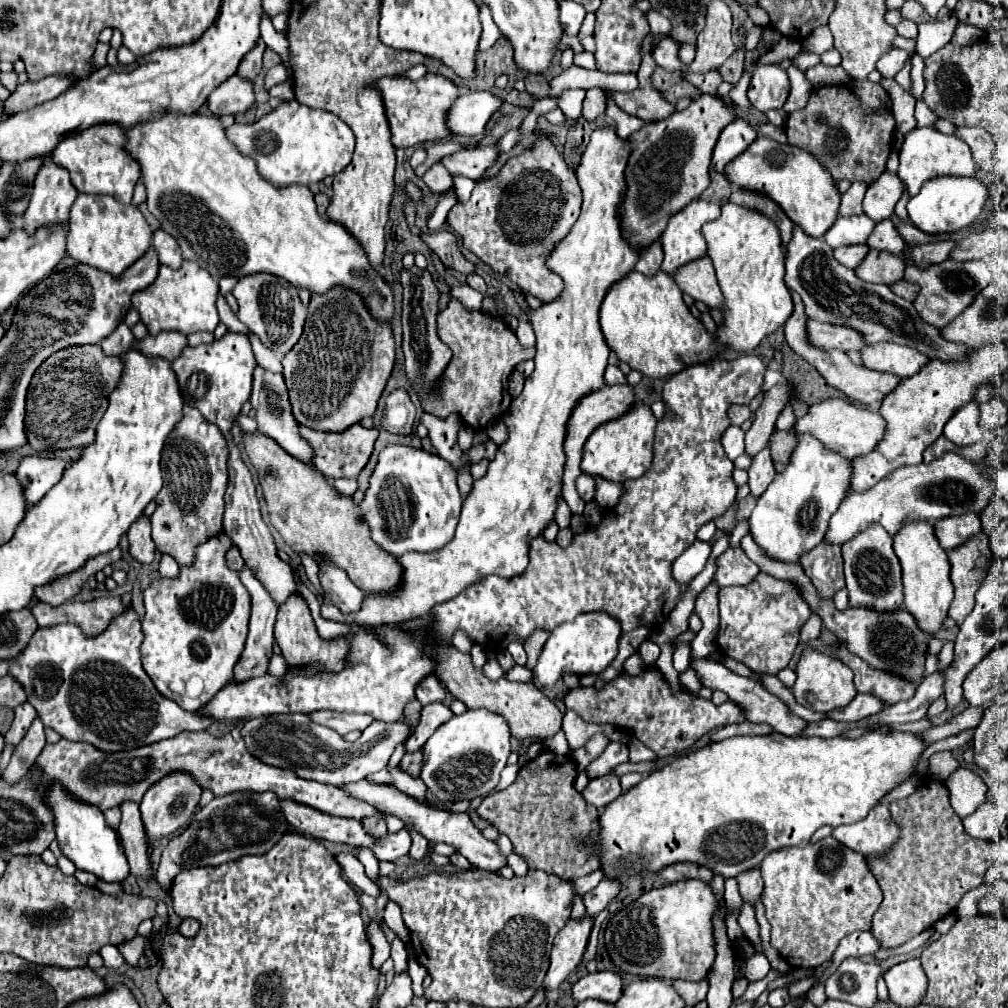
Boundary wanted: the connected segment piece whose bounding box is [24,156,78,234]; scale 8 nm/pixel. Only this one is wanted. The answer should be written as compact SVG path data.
M50 156L44 158L44 164L34 180L30 206L24 212L26 232L32 234L40 226L66 222L76 196L78 190L74 190L68 170L52 162Z

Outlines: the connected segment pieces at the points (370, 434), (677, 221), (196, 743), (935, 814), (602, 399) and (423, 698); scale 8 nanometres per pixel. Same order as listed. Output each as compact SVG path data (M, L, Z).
M360 424L350 426L344 432L320 432L320 430L310 430L304 426L304 430L300 432L304 440L308 440L314 446L314 466L316 470L320 470L326 478L336 480L336 478L356 478L360 474L360 470L366 466L372 450L374 450L374 442L378 438L378 430L376 428L362 428Z
M702 198L690 202L686 208L682 208L678 214L674 214L666 226L666 230L662 232L662 248L664 248L664 262L662 262L662 270L668 274L668 276L674 276L676 270L680 270L680 266L692 262L692 260L698 260L702 256L706 256L708 252L708 246L706 246L706 240L702 236L702 226L706 222L712 222L720 216L720 206L714 204L714 202L706 202Z
M242 722L234 726L232 732L228 732L222 738L214 738L210 734L202 732L184 732L174 738L154 742L150 746L142 746L136 750L128 752L100 752L94 746L86 742L70 742L70 740L60 740L56 744L46 744L42 754L36 758L38 766L44 770L44 778L48 782L62 782L74 796L98 806L102 812L114 806L120 806L124 800L134 800L140 802L144 792L158 780L162 780L166 774L172 772L184 772L198 782L200 788L212 790L214 796L226 796L232 792L274 792L278 798L292 798L300 804L308 804L316 810L322 810L332 816L340 818L354 818L354 820L364 820L368 816L382 818L388 826L390 834L396 834L398 830L404 828L404 822L394 816L384 816L378 812L374 806L368 802L356 800L348 796L342 788L314 782L314 780L304 780L298 778L292 770L268 766L254 758L240 736Z
M930 776L918 786L914 794L910 794L904 800L894 800L890 804L890 814L902 826L902 838L898 840L898 844L892 848L892 852L884 860L874 860L874 862L868 860L884 892L884 902L880 904L872 920L872 934L882 942L884 948L898 948L910 938L934 926L934 922L938 922L940 918L952 914L956 910L958 900L966 892L970 892L972 888L984 882L984 874L990 868L993 859L989 860L987 841L970 838L966 834L962 826L962 818L950 806L948 788Z
M602 386L586 396L582 396L578 400L578 406L572 410L570 422L568 422L568 430L566 430L566 442L564 442L564 454L566 454L566 464L564 464L564 478L562 478L562 496L568 502L572 514L582 514L586 502L582 502L582 498L578 498L578 492L574 488L574 480L580 476L580 472L574 472L574 466L580 466L582 460L582 446L588 440L588 436L594 432L594 428L598 428L600 424L614 420L618 416L622 416L630 406L634 404L634 392L630 386Z
M428 676L424 682L420 682L420 686L416 690L416 698L420 700L422 706L432 704L432 702L444 702L446 690L436 676Z

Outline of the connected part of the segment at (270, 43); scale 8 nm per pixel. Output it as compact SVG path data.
M264 12L264 16L262 16L260 28L262 28L262 40L266 42L266 46L272 48L272 50L276 50L276 52L282 56L282 62L284 62L284 66L286 66L288 72L290 72L290 64L288 64L288 40L286 40L286 34L274 30L272 20L270 20L270 16L268 16L266 12Z

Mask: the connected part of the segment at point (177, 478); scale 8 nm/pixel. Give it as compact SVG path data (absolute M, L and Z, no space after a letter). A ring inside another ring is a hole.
M194 406L184 408L184 418L166 440L166 446L162 450L162 476L164 476L164 486L156 496L156 504L158 504L156 512L150 516L152 538L160 552L170 554L172 558L176 558L180 566L186 566L194 560L194 548L222 530L224 492L228 486L228 442L218 430L218 426L206 422L200 410L194 410Z

